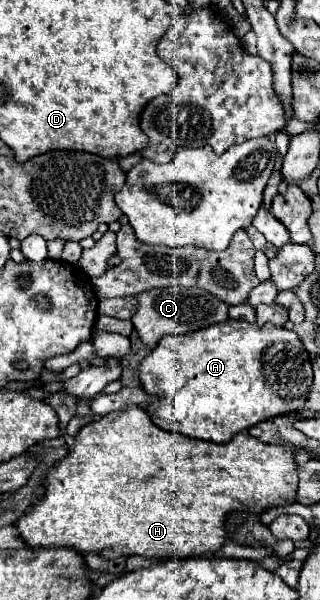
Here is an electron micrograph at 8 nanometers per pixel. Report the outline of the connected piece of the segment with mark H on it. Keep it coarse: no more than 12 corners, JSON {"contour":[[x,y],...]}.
{"contour":[[140,406],[82,426],[16,522],[36,548],[192,558],[278,542],[288,446]]}

